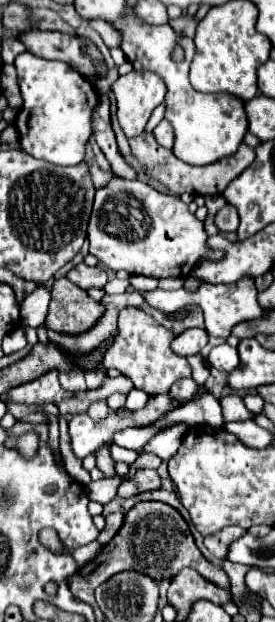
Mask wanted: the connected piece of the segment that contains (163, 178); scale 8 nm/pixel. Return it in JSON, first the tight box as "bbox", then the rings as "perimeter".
{"bbox":[130,133,254,195],"perimeter":[[[142,133],[138,137],[132,137],[130,139],[130,147],[132,147],[132,153],[134,157],[146,167],[146,173],[152,175],[156,181],[160,181],[162,185],[166,185],[172,193],[176,195],[182,195],[182,193],[194,193],[194,195],[222,195],[226,185],[236,179],[246,167],[252,165],[254,161],[254,149],[248,147],[246,143],[242,143],[238,147],[238,151],[230,157],[224,157],[212,165],[204,165],[204,167],[194,167],[194,165],[188,165],[180,159],[176,159],[176,155],[164,147],[160,147],[154,139],[152,133]]]}

